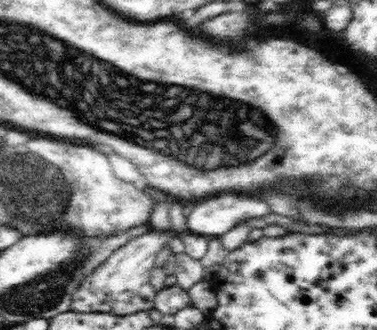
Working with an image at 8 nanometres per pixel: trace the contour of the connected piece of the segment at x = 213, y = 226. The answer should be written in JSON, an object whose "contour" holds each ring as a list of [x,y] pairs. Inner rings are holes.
{"contour":[[[222,193],[196,201],[187,216],[188,231],[207,237],[221,236],[243,220],[271,213],[268,203],[254,195]]]}

